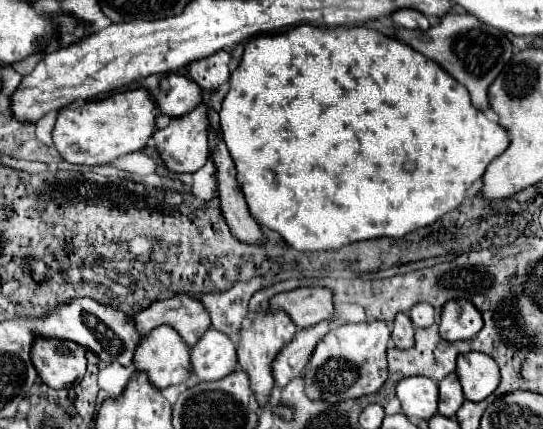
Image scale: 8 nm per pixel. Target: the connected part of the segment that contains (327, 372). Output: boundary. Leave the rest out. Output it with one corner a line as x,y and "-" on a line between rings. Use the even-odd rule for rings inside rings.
383,321
347,323
331,329
317,345
309,365
303,371
307,395
311,399
323,399
337,403
369,393
377,393
387,379
387,345
391,331

